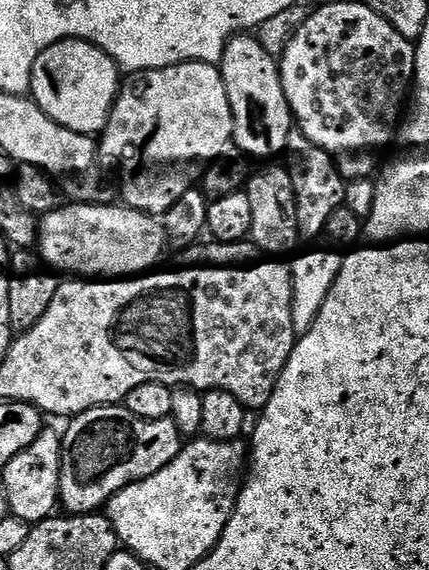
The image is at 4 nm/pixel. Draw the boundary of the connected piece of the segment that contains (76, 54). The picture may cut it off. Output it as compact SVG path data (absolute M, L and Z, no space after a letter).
M62 40L33 62L31 91L35 104L61 126L86 136L102 133L119 96L121 69L109 54L87 40Z

